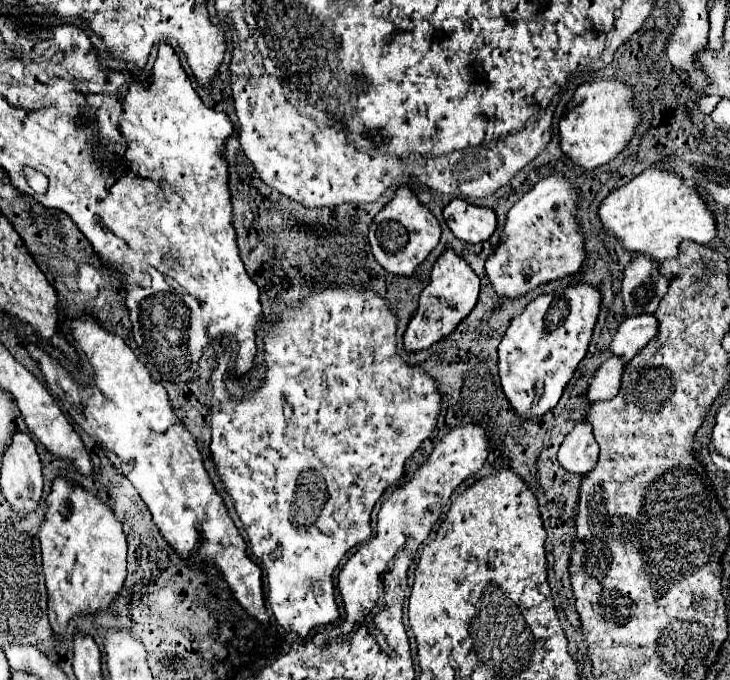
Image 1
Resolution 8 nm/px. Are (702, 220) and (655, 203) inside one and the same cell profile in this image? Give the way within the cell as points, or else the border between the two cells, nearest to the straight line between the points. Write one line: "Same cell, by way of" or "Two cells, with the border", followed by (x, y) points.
Same cell, by way of (675, 216)

